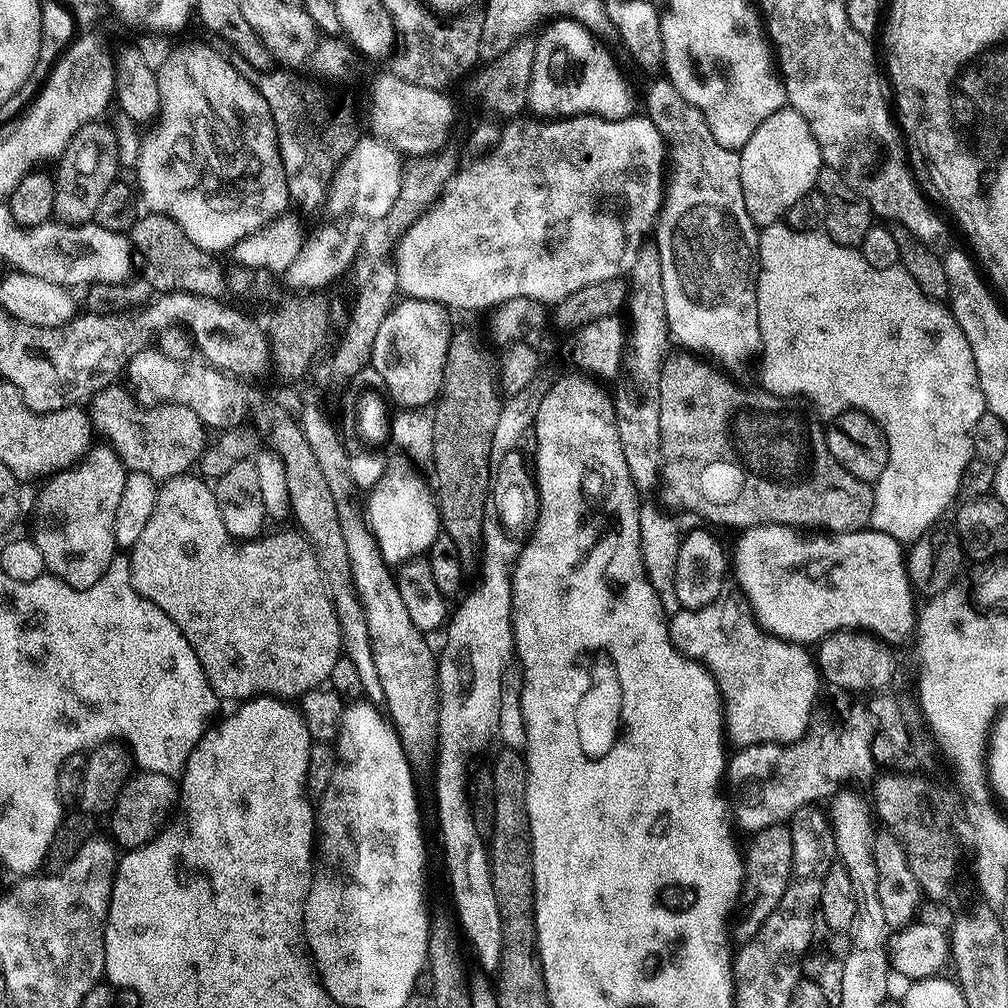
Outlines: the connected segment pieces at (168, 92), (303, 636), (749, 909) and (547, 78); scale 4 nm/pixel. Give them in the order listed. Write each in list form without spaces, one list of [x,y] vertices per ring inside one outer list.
[[[188,44],[184,52],[174,49],[158,64],[156,81],[160,95],[158,115],[151,125],[152,133],[140,144],[140,158],[136,162],[143,205],[145,202],[149,213],[164,213],[179,221],[190,241],[202,250],[227,253],[241,237],[276,219],[290,202],[270,107],[253,81],[208,44]]]
[[[192,475],[173,476],[172,479],[165,480],[159,485],[153,513],[150,514],[137,541],[130,547],[134,590],[138,590],[138,594],[142,598],[154,602],[154,606],[162,609],[176,623],[178,630],[182,630],[186,642],[190,642],[190,646],[217,697],[224,699],[225,696],[228,700],[236,700],[235,702],[247,702],[257,696],[275,696],[277,698],[305,696],[310,690],[321,687],[327,681],[330,670],[334,668],[334,662],[340,660],[342,655],[338,618],[334,614],[332,597],[328,595],[324,575],[320,572],[316,555],[312,553],[312,545],[296,530],[276,532],[273,536],[264,534],[254,540],[237,542],[226,530],[226,522],[222,522],[222,514],[218,510],[215,491],[209,485],[207,488],[203,484],[205,481],[199,475],[196,475],[197,477]]]
[[[787,823],[771,824],[766,828],[755,833],[756,837],[752,840],[748,852],[744,856],[744,880],[738,895],[738,908],[740,904],[740,925],[737,926],[736,932],[740,938],[753,936],[760,924],[766,922],[766,918],[770,918],[770,914],[778,906],[778,902],[782,902],[782,894],[786,894],[786,886],[792,878],[792,859],[794,858],[794,842],[790,842],[790,830]]]
[[[556,18],[544,30],[545,32],[540,36],[540,41],[536,44],[536,53],[532,56],[528,86],[530,108],[536,111],[533,113],[537,117],[567,118],[589,115],[623,118],[633,111],[632,98],[628,94],[624,78],[616,69],[611,54],[604,49],[607,47],[597,37],[593,36],[579,20],[575,18]]]

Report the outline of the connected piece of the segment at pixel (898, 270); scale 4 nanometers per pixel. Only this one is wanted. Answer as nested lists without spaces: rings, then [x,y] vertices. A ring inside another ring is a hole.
[[[777,222],[774,224],[763,225],[758,232],[760,238],[760,254],[758,257],[758,271],[756,273],[756,293],[758,294],[758,326],[760,327],[760,352],[762,355],[760,360],[760,380],[765,389],[774,393],[774,395],[781,398],[792,398],[788,396],[805,396],[808,400],[813,400],[822,411],[825,412],[828,418],[837,416],[839,412],[845,412],[850,408],[858,408],[861,411],[865,411],[869,416],[872,416],[878,423],[880,428],[884,431],[884,436],[888,440],[888,461],[886,462],[886,470],[882,470],[882,474],[878,479],[874,481],[874,491],[876,497],[874,498],[874,510],[872,511],[871,527],[877,532],[882,534],[890,534],[890,538],[899,540],[901,545],[911,546],[911,544],[917,540],[923,532],[927,532],[929,528],[933,527],[937,523],[936,520],[948,507],[953,507],[952,499],[956,496],[956,491],[960,488],[960,479],[964,476],[964,471],[968,468],[968,463],[974,460],[974,449],[972,447],[972,430],[976,425],[978,418],[986,410],[984,402],[984,395],[980,389],[980,383],[978,382],[978,374],[976,373],[976,367],[974,366],[974,356],[970,350],[970,344],[966,342],[966,334],[962,334],[962,330],[958,326],[958,322],[953,318],[951,311],[941,301],[933,300],[932,297],[927,296],[923,290],[918,286],[918,282],[914,282],[912,275],[906,271],[903,266],[897,266],[894,268],[875,268],[870,266],[870,262],[866,262],[866,258],[856,248],[847,248],[841,244],[835,244],[833,240],[829,238],[823,231],[817,230],[814,232],[799,232],[790,227],[787,222]]]

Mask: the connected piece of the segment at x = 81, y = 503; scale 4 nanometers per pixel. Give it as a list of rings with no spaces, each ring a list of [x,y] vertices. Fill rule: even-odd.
[[[100,442],[89,448],[80,463],[67,468],[65,472],[56,473],[55,476],[51,477],[51,479],[43,485],[45,488],[41,490],[40,497],[36,500],[36,509],[32,512],[32,532],[30,532],[30,539],[37,544],[38,551],[42,554],[42,558],[44,559],[44,567],[51,575],[59,576],[61,580],[64,580],[67,584],[75,588],[89,588],[90,586],[94,586],[94,582],[98,582],[98,578],[110,566],[113,556],[117,555],[118,552],[118,545],[115,538],[115,514],[117,513],[118,502],[120,502],[122,497],[126,475],[124,463],[121,462],[116,451],[108,447],[107,443]]]

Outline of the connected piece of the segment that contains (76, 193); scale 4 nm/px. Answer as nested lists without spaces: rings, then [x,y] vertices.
[[[102,123],[81,124],[78,134],[70,138],[63,156],[59,157],[55,165],[54,216],[57,221],[73,225],[89,223],[96,215],[102,194],[106,194],[106,190],[117,183],[120,148],[116,145],[115,134]]]

